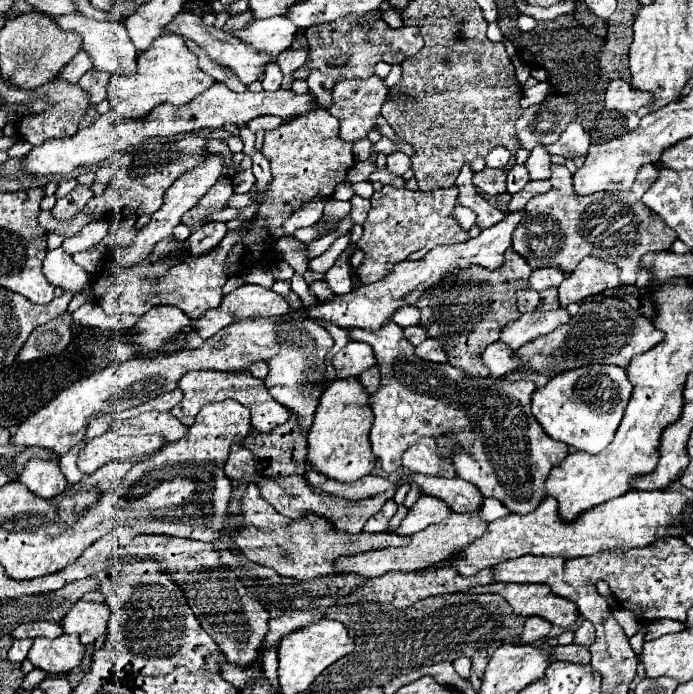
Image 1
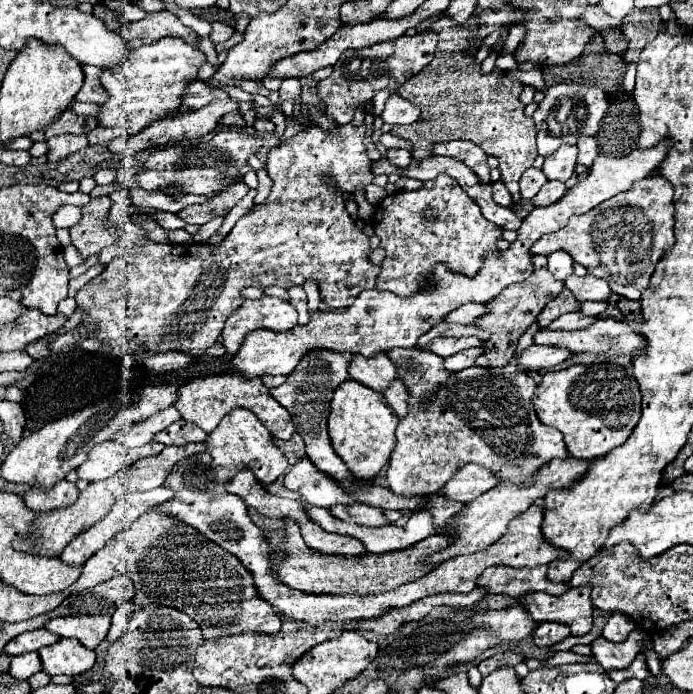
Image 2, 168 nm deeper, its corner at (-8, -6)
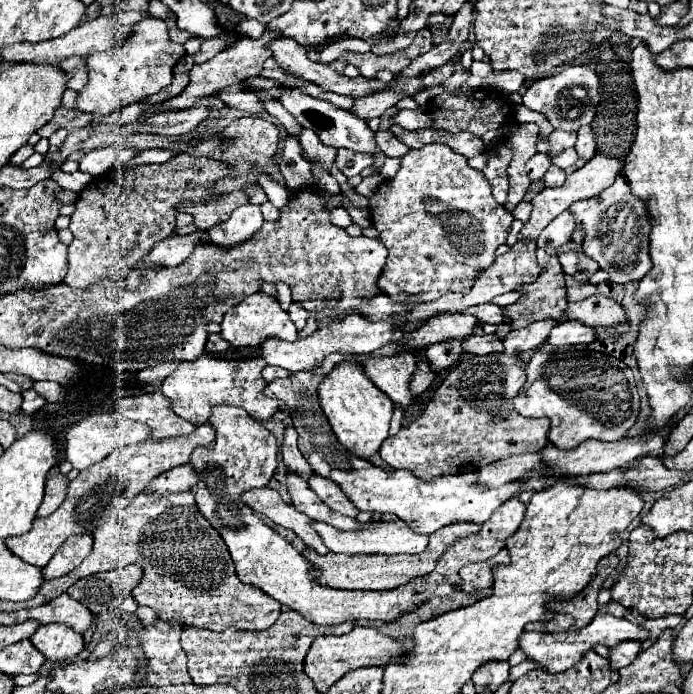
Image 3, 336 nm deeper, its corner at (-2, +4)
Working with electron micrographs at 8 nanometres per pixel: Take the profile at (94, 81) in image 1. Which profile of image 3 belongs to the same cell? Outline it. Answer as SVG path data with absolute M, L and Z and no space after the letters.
M69 56L67 60L61 62L61 68L67 72L69 76L69 82L67 82L67 88L79 92L85 88L87 84L87 64L85 64L85 58L79 58L79 56Z

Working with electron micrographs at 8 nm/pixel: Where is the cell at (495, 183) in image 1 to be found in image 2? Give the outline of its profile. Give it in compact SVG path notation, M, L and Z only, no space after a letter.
M501 180L493 182L493 200L499 204L499 206L511 206L511 194L509 190L505 188L505 184Z

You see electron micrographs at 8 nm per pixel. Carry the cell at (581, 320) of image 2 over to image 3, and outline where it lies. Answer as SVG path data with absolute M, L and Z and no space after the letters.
M595 294L583 302L567 304L565 316L567 316L567 320L577 320L591 328L615 326L619 322L625 322L625 312L623 312L621 304L617 304L615 300L601 296L601 294Z

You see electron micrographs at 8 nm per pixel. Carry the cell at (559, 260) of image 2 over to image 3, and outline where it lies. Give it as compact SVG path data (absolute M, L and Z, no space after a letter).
M565 210L559 218L555 218L537 238L537 246L543 248L547 254L557 256L559 248L565 246L571 240L571 230L575 230L575 220L573 216Z

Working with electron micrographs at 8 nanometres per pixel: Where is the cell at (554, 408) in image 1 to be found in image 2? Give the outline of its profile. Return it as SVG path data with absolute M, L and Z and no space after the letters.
M611 362L589 364L589 366L575 364L565 370L547 372L543 376L541 384L537 386L533 394L533 408L541 424L553 426L563 434L569 456L579 458L579 460L593 460L593 458L601 458L609 454L613 448L621 446L631 436L633 428L637 426L641 418L641 394L639 394L637 380L623 366L617 366Z

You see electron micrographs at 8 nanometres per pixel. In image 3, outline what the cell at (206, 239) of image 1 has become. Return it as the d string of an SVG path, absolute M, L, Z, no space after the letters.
M245 204L233 210L229 220L223 220L207 230L211 242L221 242L221 246L241 244L247 236L253 236L263 224L259 206Z

